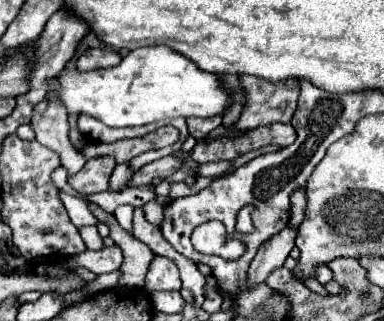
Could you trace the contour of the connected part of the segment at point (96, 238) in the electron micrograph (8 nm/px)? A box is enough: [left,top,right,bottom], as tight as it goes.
[79,226,104,250]

